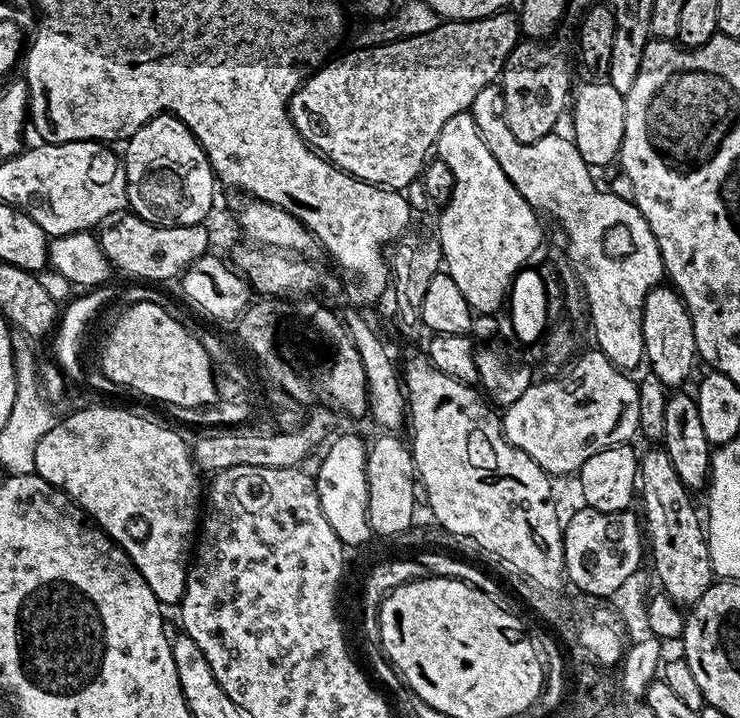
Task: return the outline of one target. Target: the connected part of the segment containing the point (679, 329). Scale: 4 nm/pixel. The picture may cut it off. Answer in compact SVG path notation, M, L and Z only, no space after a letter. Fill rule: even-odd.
M657 286L650 290L644 303L642 326L640 333L644 335L644 354L649 364L651 375L664 383L665 389L676 390L698 364L696 343L694 342L694 326L679 292L671 286Z

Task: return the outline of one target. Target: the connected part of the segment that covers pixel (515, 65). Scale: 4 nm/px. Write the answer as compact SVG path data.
M525 39L517 43L515 50L504 61L502 87L506 98L506 122L510 126L510 134L514 134L514 138L518 138L524 144L535 144L537 140L551 137L555 133L552 131L555 130L560 115L563 112L565 115L570 104L570 93L573 91L574 83L572 84L572 72L568 69L568 60L558 49L551 48L550 45L548 42Z

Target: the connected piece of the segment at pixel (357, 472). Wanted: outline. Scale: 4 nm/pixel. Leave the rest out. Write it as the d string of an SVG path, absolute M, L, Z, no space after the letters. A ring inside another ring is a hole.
M340 436L334 440L327 445L328 453L323 453L320 469L314 479L318 502L322 506L322 514L326 514L326 522L330 522L341 544L352 549L374 536L368 521L368 448L356 436Z

